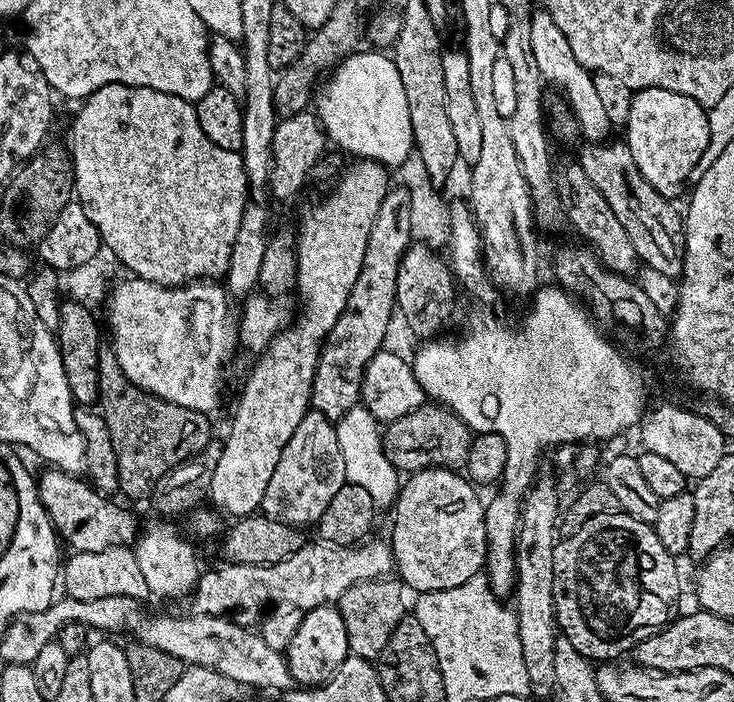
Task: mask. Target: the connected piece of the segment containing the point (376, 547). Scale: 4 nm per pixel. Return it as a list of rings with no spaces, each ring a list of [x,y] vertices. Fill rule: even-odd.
[[[375,538],[355,546],[315,543],[305,543],[304,548],[277,564],[225,563],[224,568],[201,571],[200,580],[190,593],[191,611],[198,615],[227,617],[235,608],[294,606],[307,610],[339,602],[342,594],[346,594],[346,590],[358,582],[370,582],[393,575],[396,559],[391,543],[384,541],[383,544]]]

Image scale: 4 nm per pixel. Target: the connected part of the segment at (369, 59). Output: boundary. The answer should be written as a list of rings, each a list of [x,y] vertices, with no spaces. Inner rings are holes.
[[[357,50],[350,56],[344,57],[335,68],[332,69],[330,75],[323,81],[322,87],[314,96],[314,111],[320,118],[320,124],[324,127],[327,139],[332,140],[340,148],[345,148],[348,152],[353,152],[353,157],[363,158],[365,160],[376,160],[385,166],[393,166],[392,164],[404,164],[408,160],[408,155],[412,156],[414,145],[412,142],[412,127],[410,126],[410,106],[406,106],[406,90],[402,90],[402,78],[398,78],[398,66],[392,61],[391,55],[382,53],[380,50],[372,50],[376,52],[364,52],[365,50]]]

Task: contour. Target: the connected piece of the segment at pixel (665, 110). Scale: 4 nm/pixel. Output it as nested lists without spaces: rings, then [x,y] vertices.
[[[641,88],[633,95],[626,131],[628,149],[634,154],[634,162],[638,162],[638,170],[642,170],[642,178],[658,194],[669,198],[676,198],[684,183],[693,179],[694,166],[698,166],[698,158],[702,158],[710,142],[705,105],[686,94],[661,88]]]

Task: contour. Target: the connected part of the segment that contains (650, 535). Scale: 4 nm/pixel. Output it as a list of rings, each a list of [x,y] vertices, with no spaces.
[[[621,511],[618,514],[598,514],[598,518],[590,518],[590,522],[583,524],[577,532],[565,535],[554,550],[554,610],[559,635],[569,639],[578,654],[582,654],[589,662],[612,662],[620,658],[623,652],[631,653],[636,645],[658,634],[672,623],[674,613],[677,611],[676,603],[680,600],[680,572],[676,569],[676,564],[678,564],[677,557],[669,554],[666,546],[658,542],[658,534],[653,525],[638,522],[638,518]]]

